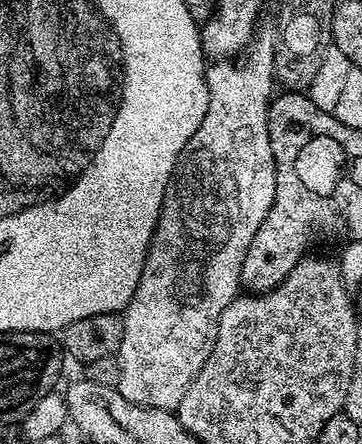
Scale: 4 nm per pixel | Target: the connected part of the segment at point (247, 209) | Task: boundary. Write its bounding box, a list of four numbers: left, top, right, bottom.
[121,50,277,411]

